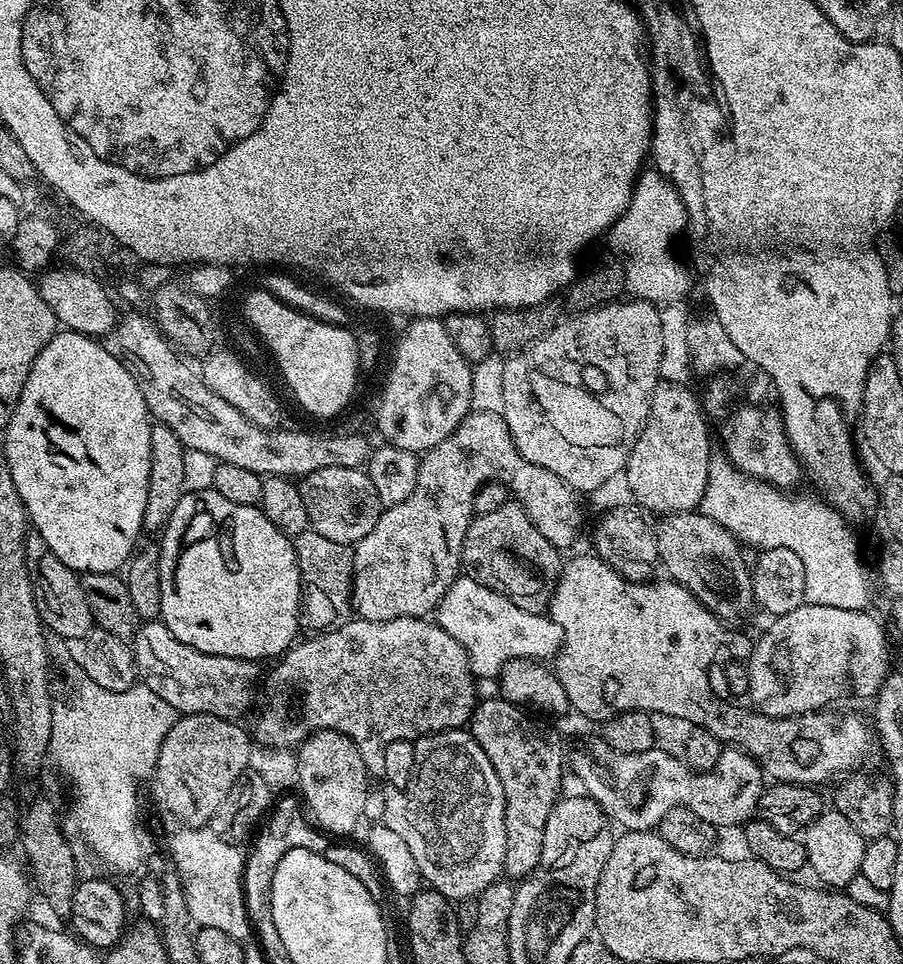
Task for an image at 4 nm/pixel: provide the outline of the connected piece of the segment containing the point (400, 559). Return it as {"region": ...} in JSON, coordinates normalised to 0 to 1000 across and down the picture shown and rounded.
{"region":[[[519,426],[503,446],[503,450],[498,450],[498,454],[485,459],[485,463],[468,470],[458,512],[454,512],[450,521],[425,527],[419,541],[414,541],[414,550],[410,550],[405,558],[392,565],[390,629],[398,642],[432,645],[446,639],[470,641],[482,636],[494,612],[498,612],[505,599],[511,596],[509,576],[518,544],[525,534],[525,512],[529,512],[533,504],[542,500],[563,503],[563,509],[569,516],[570,522],[580,526],[587,541],[591,541],[600,556],[616,568],[628,571],[641,558],[642,547],[647,544],[647,527],[642,524],[643,516],[638,507],[618,496],[618,492],[609,492],[609,488],[591,483],[591,479],[583,479],[583,475],[578,475],[555,428]]]}

